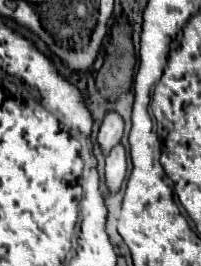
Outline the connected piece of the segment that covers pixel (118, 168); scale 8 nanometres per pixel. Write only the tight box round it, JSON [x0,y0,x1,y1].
[106,144,126,192]

